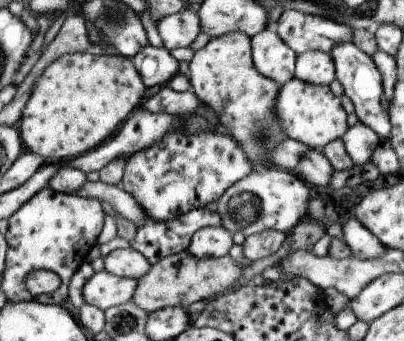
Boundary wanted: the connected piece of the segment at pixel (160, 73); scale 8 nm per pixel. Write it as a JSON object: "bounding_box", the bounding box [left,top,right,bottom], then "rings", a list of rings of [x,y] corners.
{"bounding_box":[131,44,178,87],"rings":[[[147,44],[131,61],[145,87],[163,85],[178,73],[178,61],[165,48]]]}

